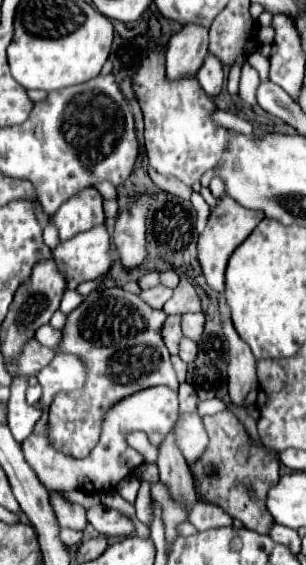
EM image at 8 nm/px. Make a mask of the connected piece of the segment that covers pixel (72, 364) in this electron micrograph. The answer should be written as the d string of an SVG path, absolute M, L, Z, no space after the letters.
M57 354L55 360L37 374L37 380L43 388L41 402L49 404L49 400L51 400L51 396L55 396L55 392L79 388L79 384L85 382L85 368L83 368L81 360L77 360L75 356Z

